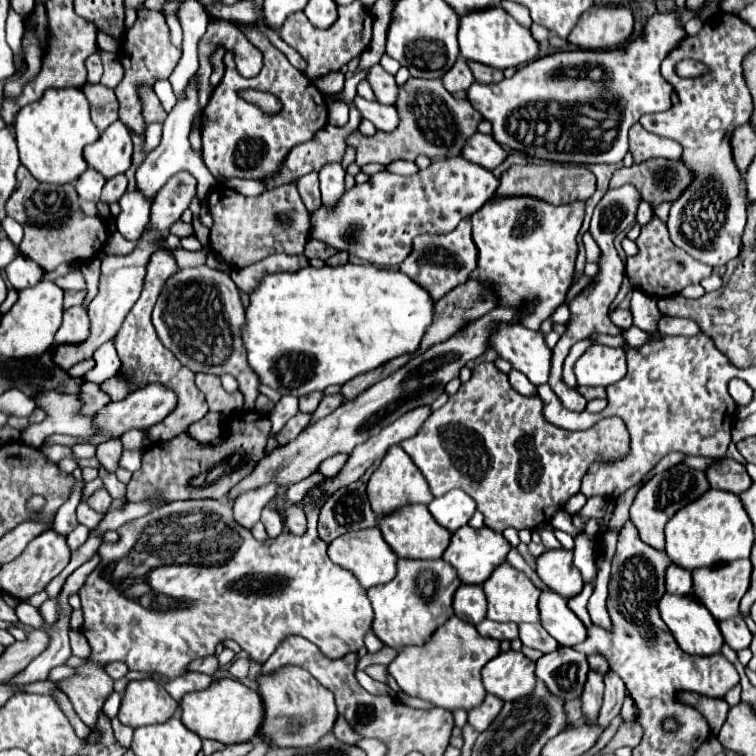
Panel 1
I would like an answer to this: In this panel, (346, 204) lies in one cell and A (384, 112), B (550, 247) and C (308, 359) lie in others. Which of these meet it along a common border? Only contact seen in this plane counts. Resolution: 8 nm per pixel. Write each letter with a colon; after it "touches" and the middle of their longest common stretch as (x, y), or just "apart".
A: apart
B: touches (481, 207)
C: touches (379, 266)

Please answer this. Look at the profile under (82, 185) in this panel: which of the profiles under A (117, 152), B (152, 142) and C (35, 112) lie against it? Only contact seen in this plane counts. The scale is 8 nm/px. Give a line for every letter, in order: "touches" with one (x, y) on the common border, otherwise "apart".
A: touches (98, 172)
B: apart
C: touches (80, 174)

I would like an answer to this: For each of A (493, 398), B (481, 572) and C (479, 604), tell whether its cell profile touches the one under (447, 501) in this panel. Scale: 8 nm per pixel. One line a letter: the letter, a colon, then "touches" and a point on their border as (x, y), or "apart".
A: touches (463, 492)
B: touches (459, 527)
C: apart

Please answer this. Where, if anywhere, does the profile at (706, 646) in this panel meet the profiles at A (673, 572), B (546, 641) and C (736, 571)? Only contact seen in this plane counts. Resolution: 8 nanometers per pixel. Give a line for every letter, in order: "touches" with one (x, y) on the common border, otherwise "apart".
A: touches (678, 594)
B: apart
C: touches (705, 607)

